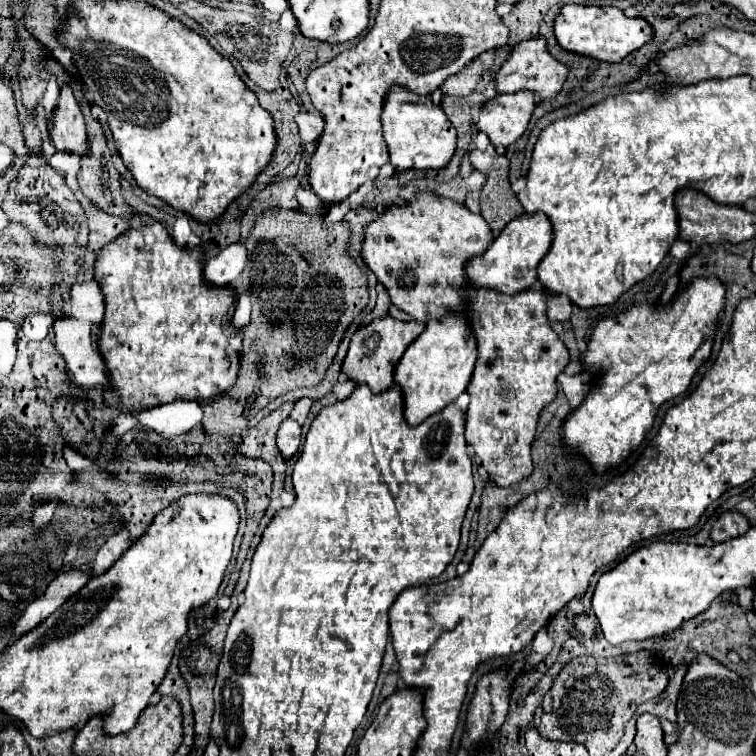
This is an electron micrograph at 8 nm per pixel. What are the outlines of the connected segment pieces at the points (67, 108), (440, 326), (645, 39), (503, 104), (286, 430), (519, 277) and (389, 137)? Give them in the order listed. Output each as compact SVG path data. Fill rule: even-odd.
M64 86L60 90L58 110L54 112L50 140L56 146L56 150L60 150L60 152L90 156L84 116L78 108L78 102L76 102L70 86Z
M446 316L426 324L426 330L408 346L394 370L394 384L402 390L404 418L408 420L408 426L422 424L428 416L438 414L466 392L476 356L476 342L464 320Z
M568 4L560 10L554 22L554 32L560 46L566 50L606 62L622 62L628 54L652 40L652 26L648 26L644 18L628 18L620 8L614 6Z
M530 90L498 94L484 104L476 128L484 132L492 144L510 146L524 134L534 108L536 100Z
M286 418L278 430L278 448L286 460L292 460L300 446L300 424Z
M522 212L520 218L514 218L488 246L488 250L472 258L468 262L468 282L472 286L484 286L484 288L494 288L504 294L516 294L520 290L530 288L538 280L538 264L540 260L548 254L552 244L552 224L548 222L546 216L540 214L528 214Z
M396 88L386 96L382 126L394 170L442 170L456 152L456 130L442 108L434 106L430 98L420 98L408 90Z

